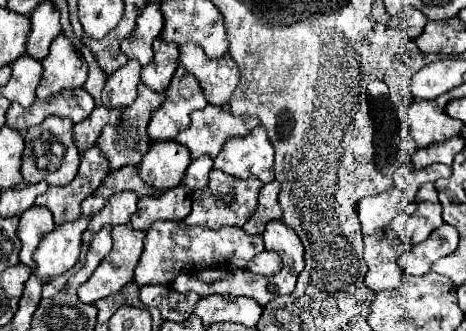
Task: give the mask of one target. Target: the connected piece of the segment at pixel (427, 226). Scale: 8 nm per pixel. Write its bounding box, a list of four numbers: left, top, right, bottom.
[390,183,443,245]

